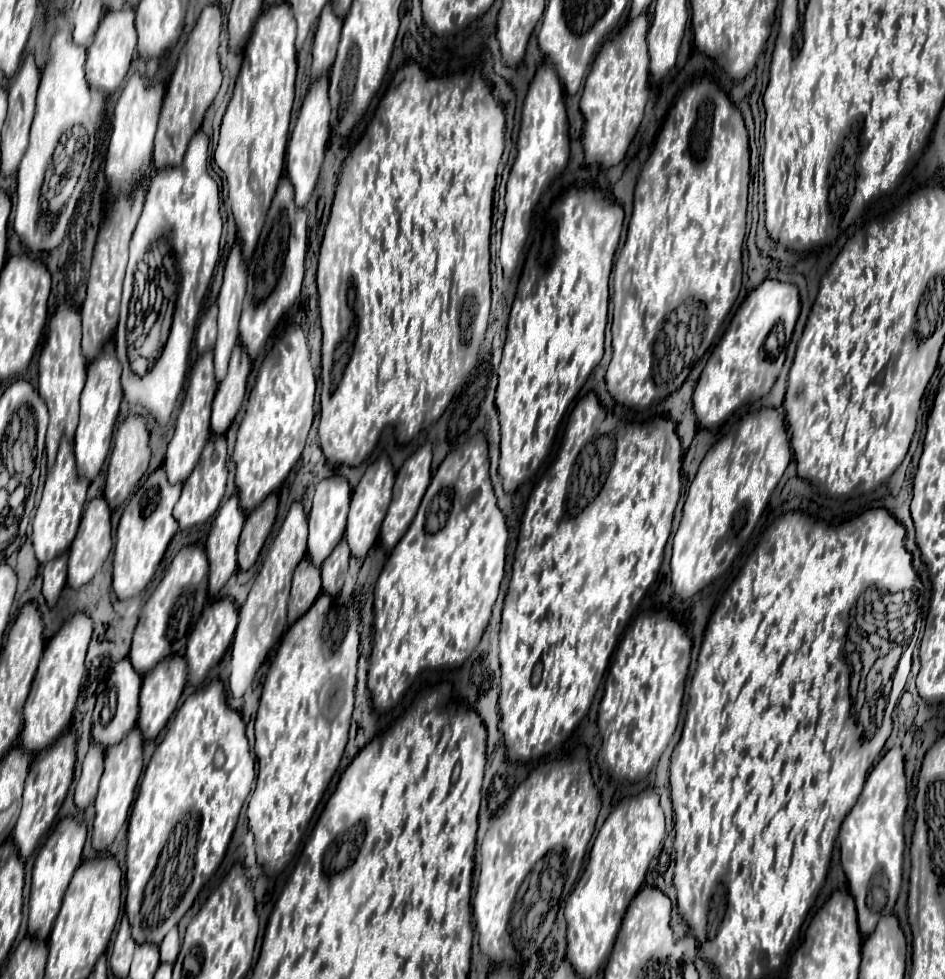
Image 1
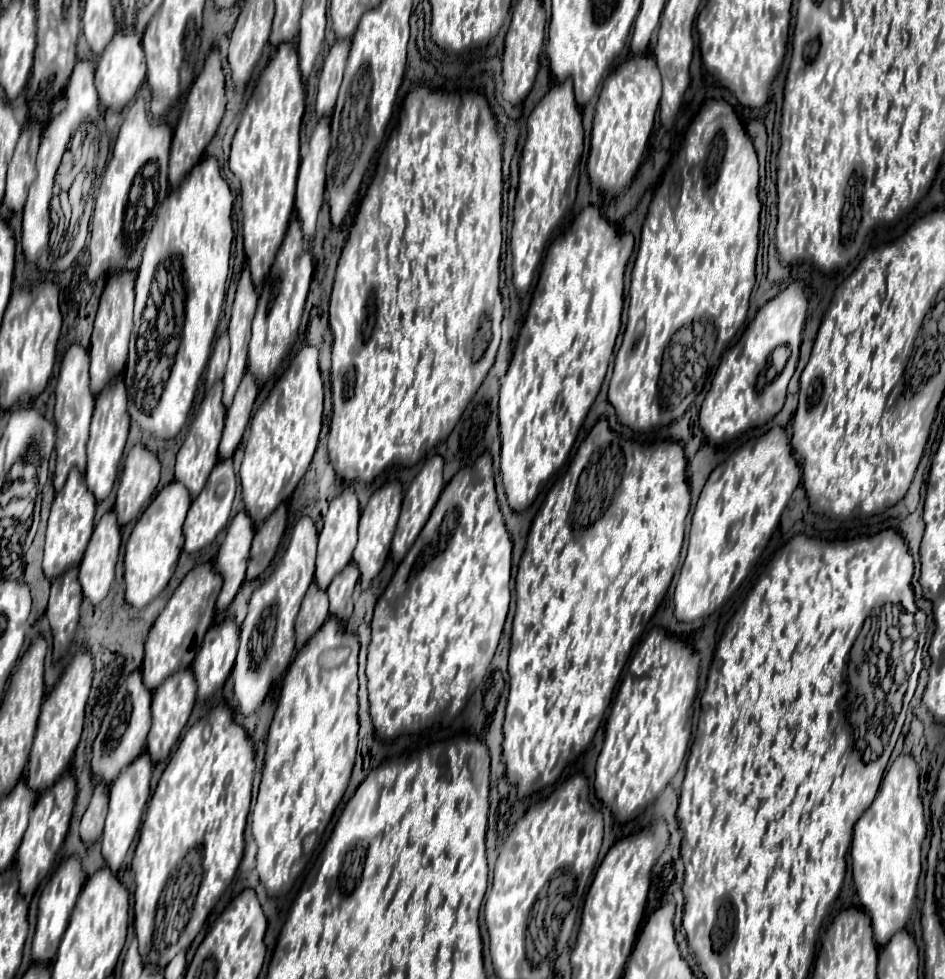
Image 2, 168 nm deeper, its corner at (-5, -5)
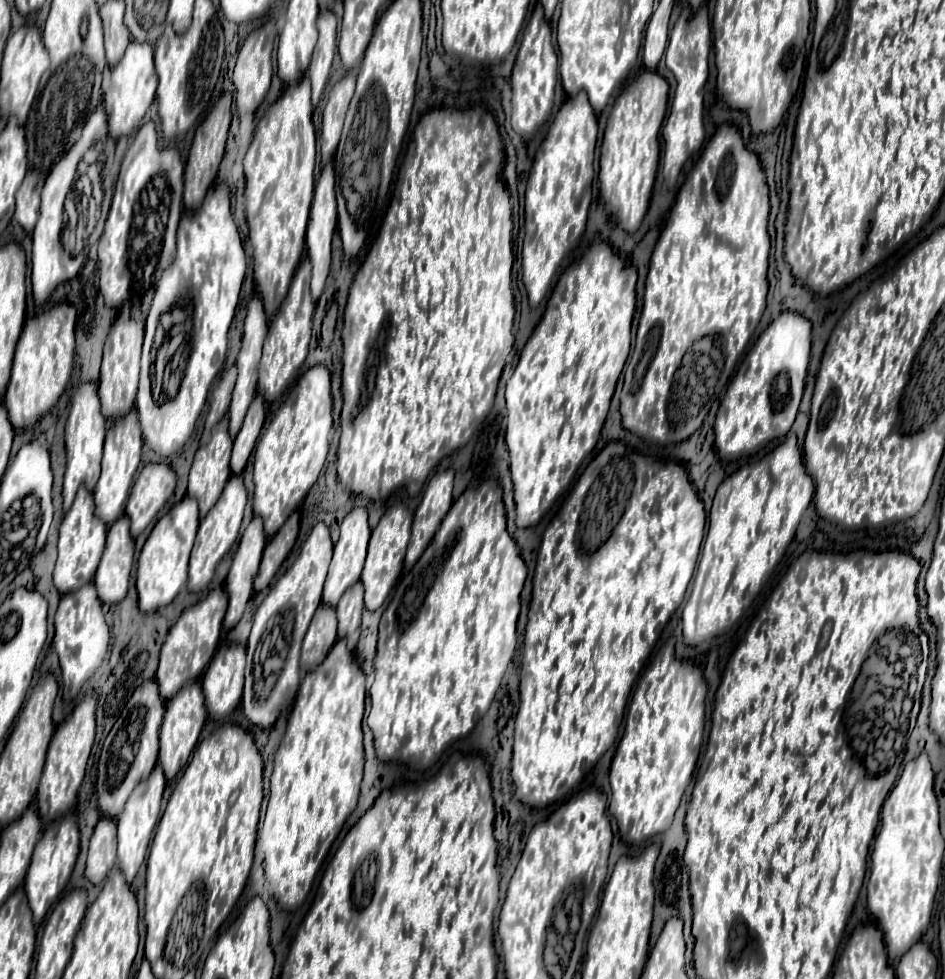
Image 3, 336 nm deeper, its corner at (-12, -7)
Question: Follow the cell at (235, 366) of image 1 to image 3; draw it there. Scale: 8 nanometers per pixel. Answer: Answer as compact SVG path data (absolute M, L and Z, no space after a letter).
M257 393L257 397L253 399L253 403L247 411L245 423L235 439L235 445L233 445L233 455L231 455L233 475L241 475L241 471L245 469L247 459L249 459L249 455L257 443L257 437L263 429L263 423L265 423L265 405L263 405L263 397Z

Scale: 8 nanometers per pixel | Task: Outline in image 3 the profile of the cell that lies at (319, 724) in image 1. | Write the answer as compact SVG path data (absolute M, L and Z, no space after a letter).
M343 639L335 643L335 647L331 649L331 653L323 661L323 665L319 665L315 671L307 673L307 677L301 683L301 689L297 693L295 707L293 707L293 711L289 715L289 721L287 721L287 733L285 733L285 737L283 737L283 741L281 741L277 753L275 753L275 767L273 767L273 775L271 775L271 795L269 795L269 805L267 805L267 813L265 813L265 821L263 821L263 831L259 835L261 849L265 853L265 879L267 879L269 887L271 887L271 891L273 891L275 901L285 911L293 911L293 909L297 909L305 901L305 897L307 897L309 889L311 889L313 877L319 871L333 841L335 841L335 837L339 835L339 831L345 825L347 817L357 807L359 785L361 785L361 777L363 777L363 729L361 729L361 721L363 721L363 713L365 713L365 695L367 695L367 689L365 689L365 673L359 669L357 659L347 649L347 645L345 645Z

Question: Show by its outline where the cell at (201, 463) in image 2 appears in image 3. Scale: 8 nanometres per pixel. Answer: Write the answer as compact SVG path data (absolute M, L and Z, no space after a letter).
M227 417L213 429L213 437L205 447L199 447L189 473L187 493L199 503L199 517L203 519L217 503L225 483L231 477L229 457L233 439L227 433Z

